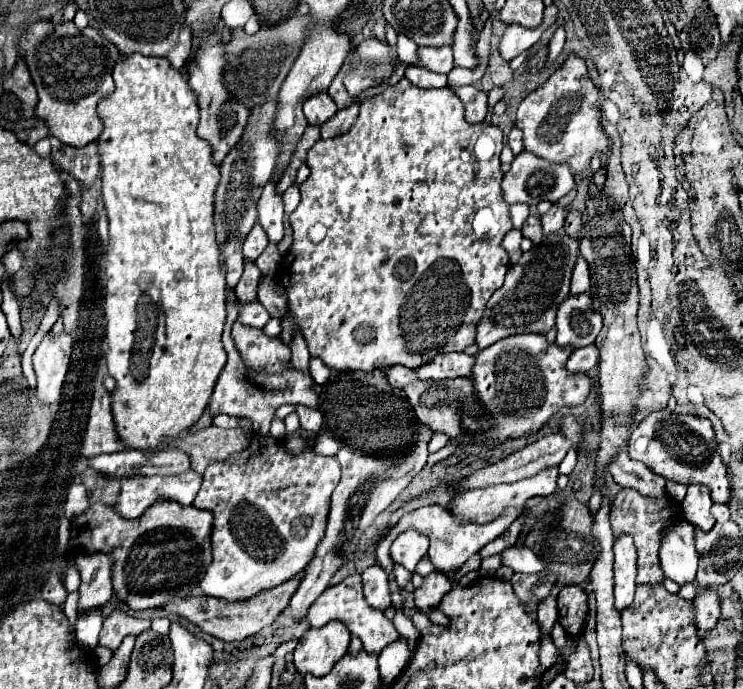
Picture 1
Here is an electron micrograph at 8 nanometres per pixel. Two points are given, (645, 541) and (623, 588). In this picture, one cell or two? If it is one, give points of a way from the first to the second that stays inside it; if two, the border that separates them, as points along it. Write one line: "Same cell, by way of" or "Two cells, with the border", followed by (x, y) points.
Two cells, with the border (615, 538), (624, 536), (625, 534), (633, 537), (635, 546), (637, 547), (638, 554), (636, 577), (637, 585)

